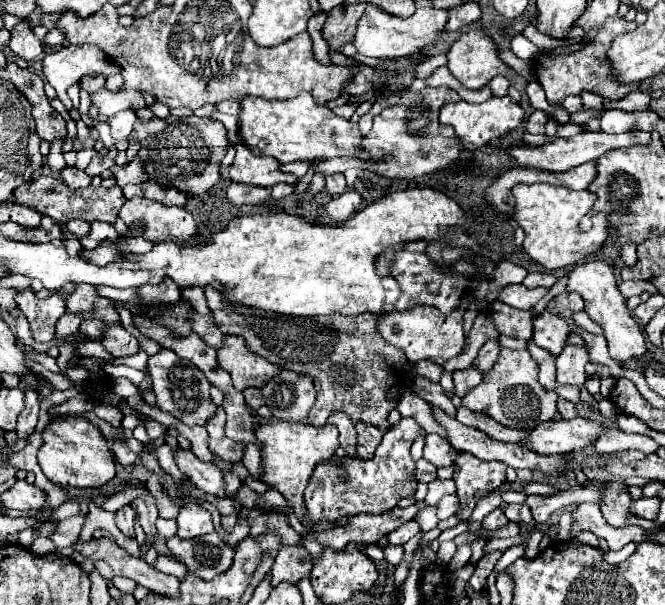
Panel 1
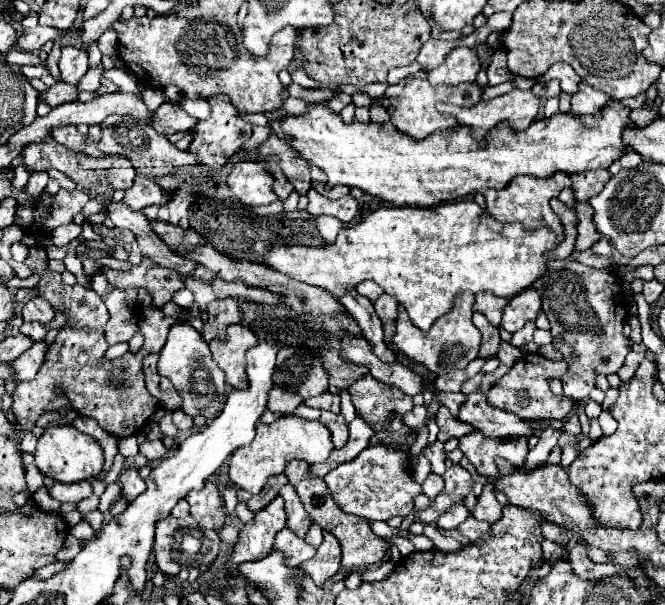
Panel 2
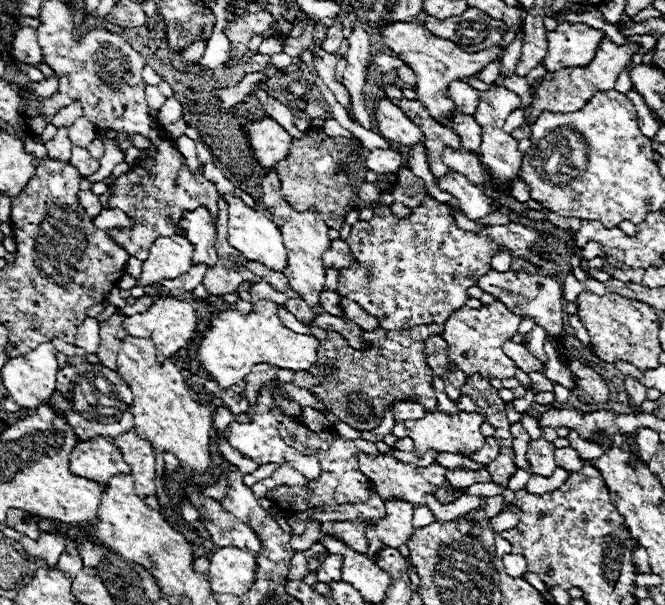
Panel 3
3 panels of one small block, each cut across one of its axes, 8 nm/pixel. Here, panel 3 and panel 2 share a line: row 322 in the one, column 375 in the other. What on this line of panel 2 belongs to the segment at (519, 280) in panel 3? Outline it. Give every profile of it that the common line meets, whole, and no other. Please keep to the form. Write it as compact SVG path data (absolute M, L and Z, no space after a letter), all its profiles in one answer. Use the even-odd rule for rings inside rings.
M292 460L286 464L286 476L290 480L292 486L296 486L296 492L306 508L306 512L310 514L310 522L312 524L318 524L324 532L330 532L332 536L336 536L336 540L340 542L340 548L342 548L342 568L346 570L354 570L358 566L374 566L374 564L380 564L380 560L384 558L386 554L386 548L388 548L388 542L374 536L374 532L370 530L370 522L366 518L360 518L360 516L350 516L346 512L342 512L338 508L338 504L334 502L334 498L330 496L326 484L322 478L310 478L306 476L306 470L308 470L310 464L302 462L302 460Z

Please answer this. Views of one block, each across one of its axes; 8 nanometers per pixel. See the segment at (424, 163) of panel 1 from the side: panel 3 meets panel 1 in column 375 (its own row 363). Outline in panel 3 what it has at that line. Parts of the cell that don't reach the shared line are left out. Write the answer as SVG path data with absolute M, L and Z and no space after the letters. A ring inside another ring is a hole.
M126 336L122 340L118 352L118 374L126 380L126 384L132 388L134 394L130 412L136 418L134 422L136 434L140 434L160 452L172 450L184 468L194 470L196 474L206 474L212 464L210 458L210 444L212 444L210 432L214 432L212 408L208 404L196 402L190 396L184 376L172 362L158 364L146 358L156 358L154 344L150 340L134 336Z

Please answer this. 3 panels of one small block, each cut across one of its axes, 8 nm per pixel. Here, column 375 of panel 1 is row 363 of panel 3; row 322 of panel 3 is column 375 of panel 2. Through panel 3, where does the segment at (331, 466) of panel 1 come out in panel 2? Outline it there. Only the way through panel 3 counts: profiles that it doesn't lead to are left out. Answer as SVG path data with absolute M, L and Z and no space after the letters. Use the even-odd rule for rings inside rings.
M412 428L410 436L398 444L376 444L362 450L354 460L348 460L324 476L324 482L346 514L356 514L368 520L388 520L392 516L406 518L414 510L414 498L422 494L422 486L412 476L408 454L402 446L412 446L418 436L418 428Z

